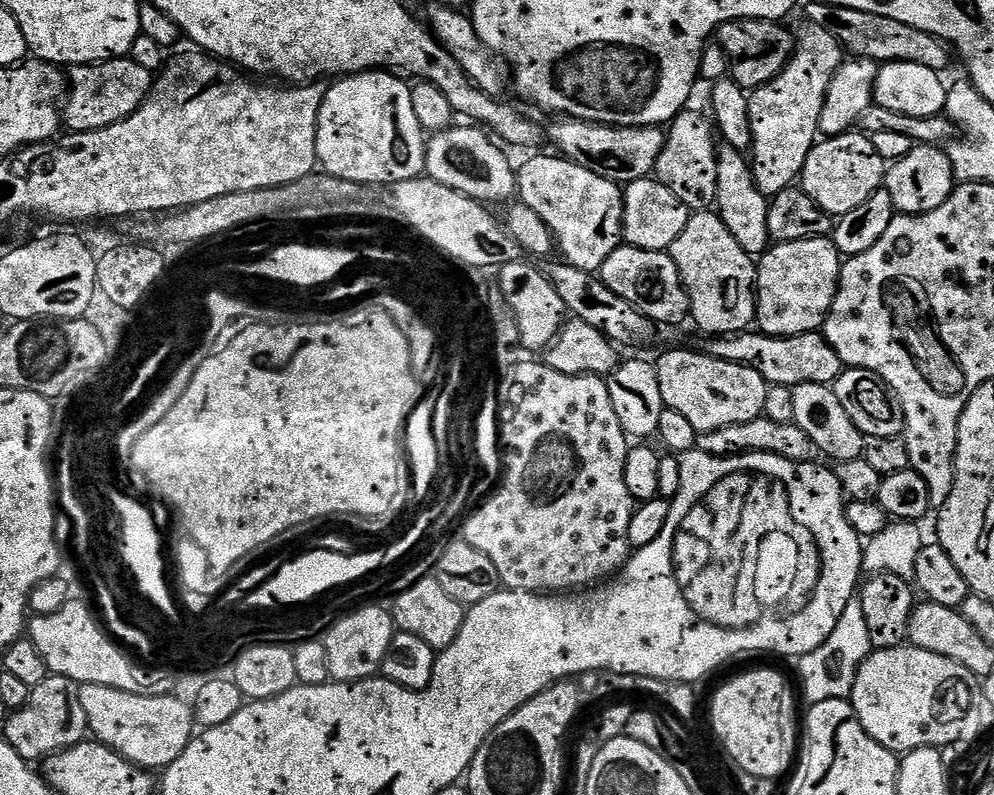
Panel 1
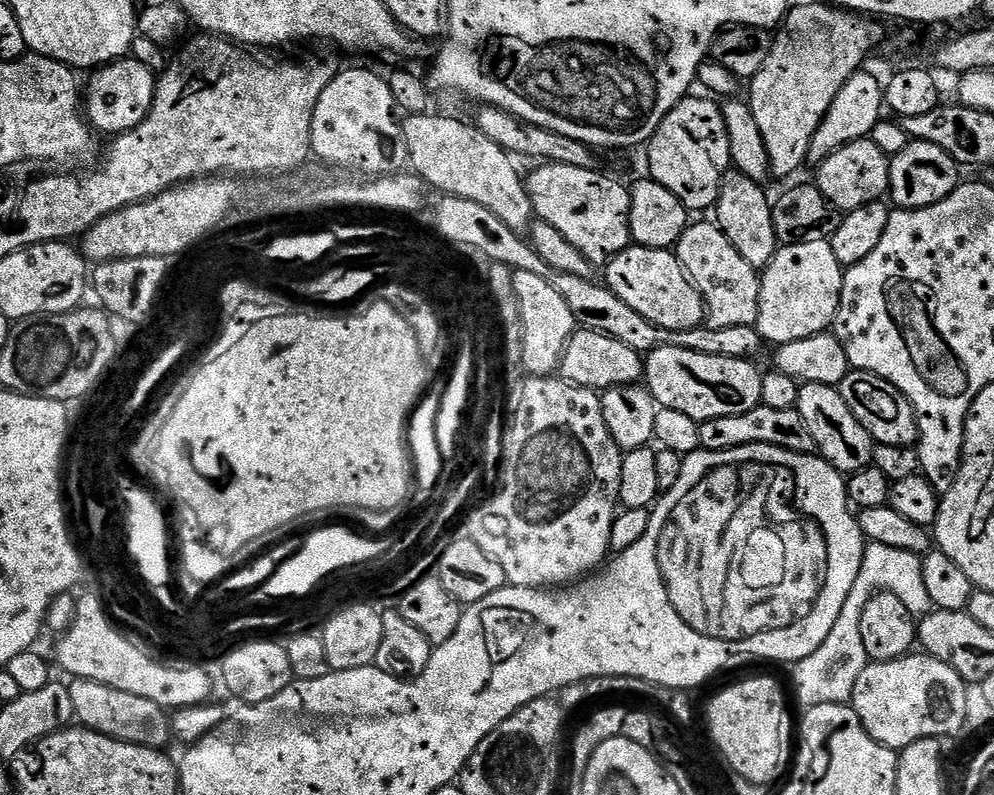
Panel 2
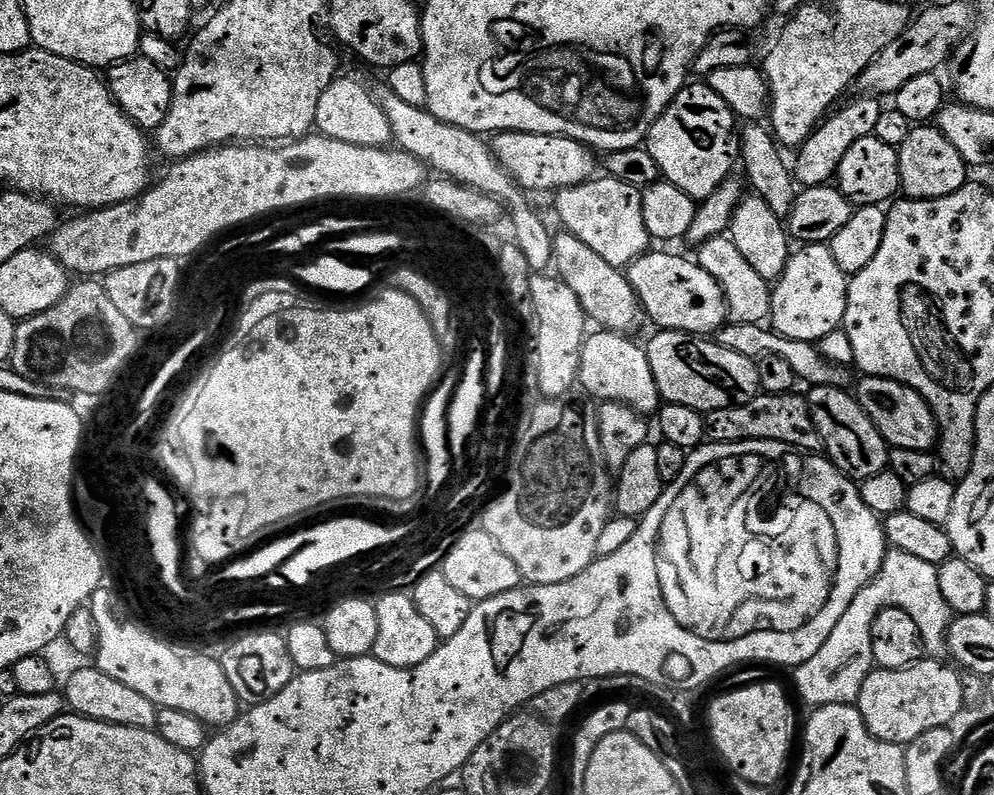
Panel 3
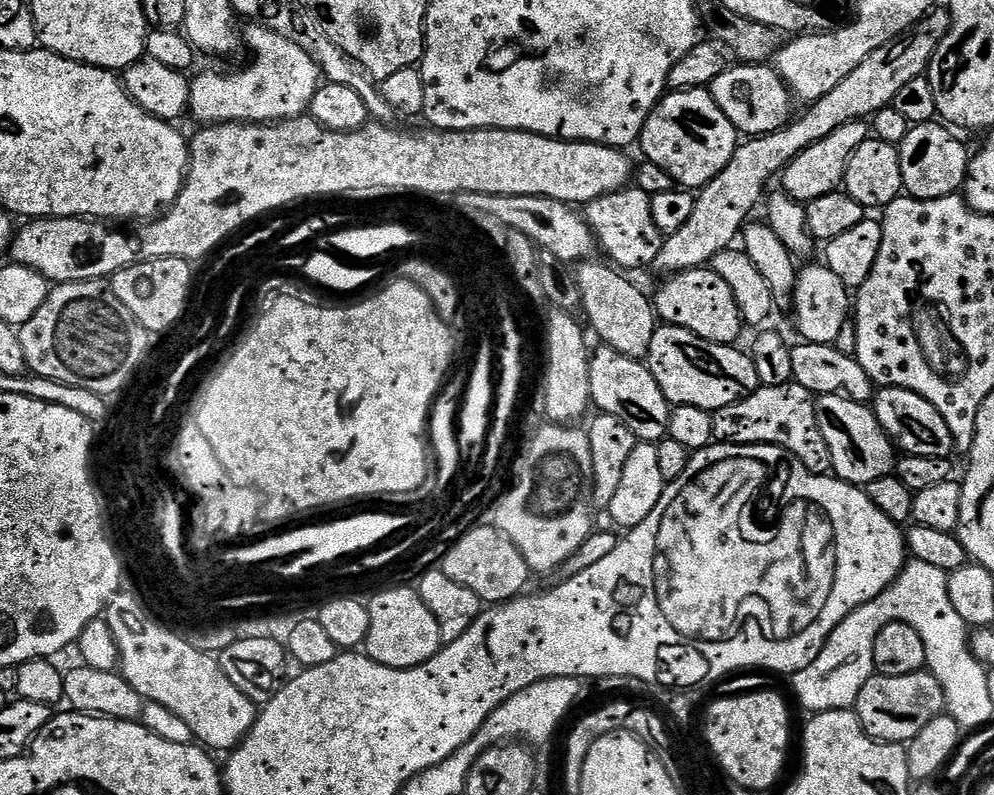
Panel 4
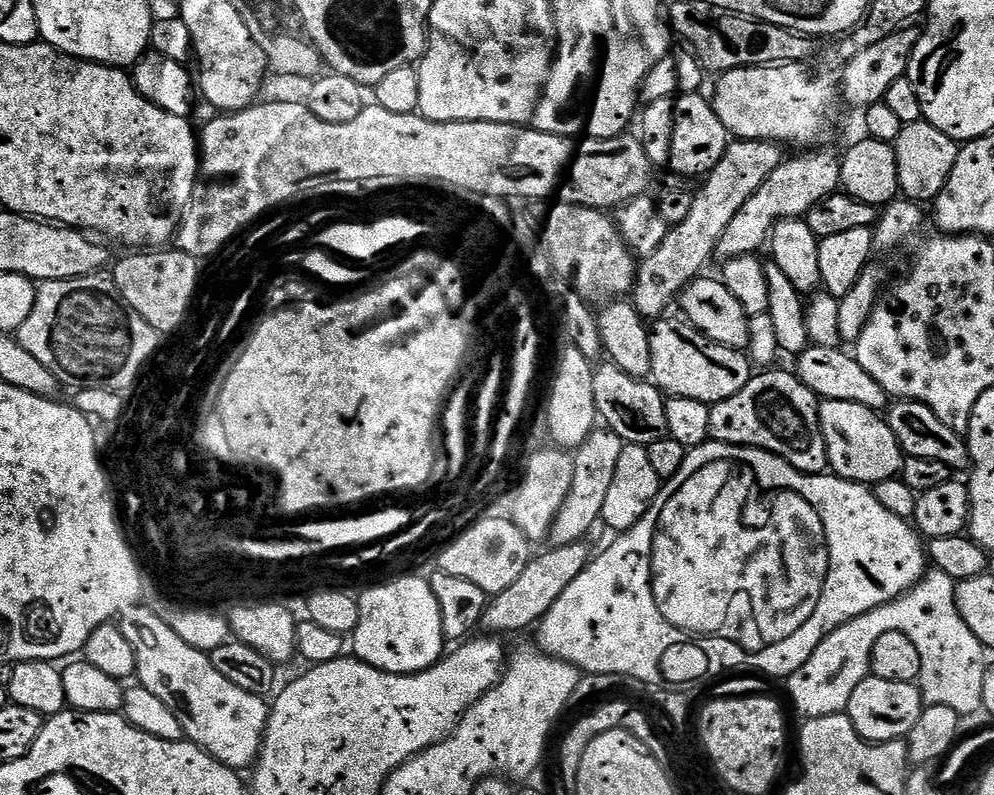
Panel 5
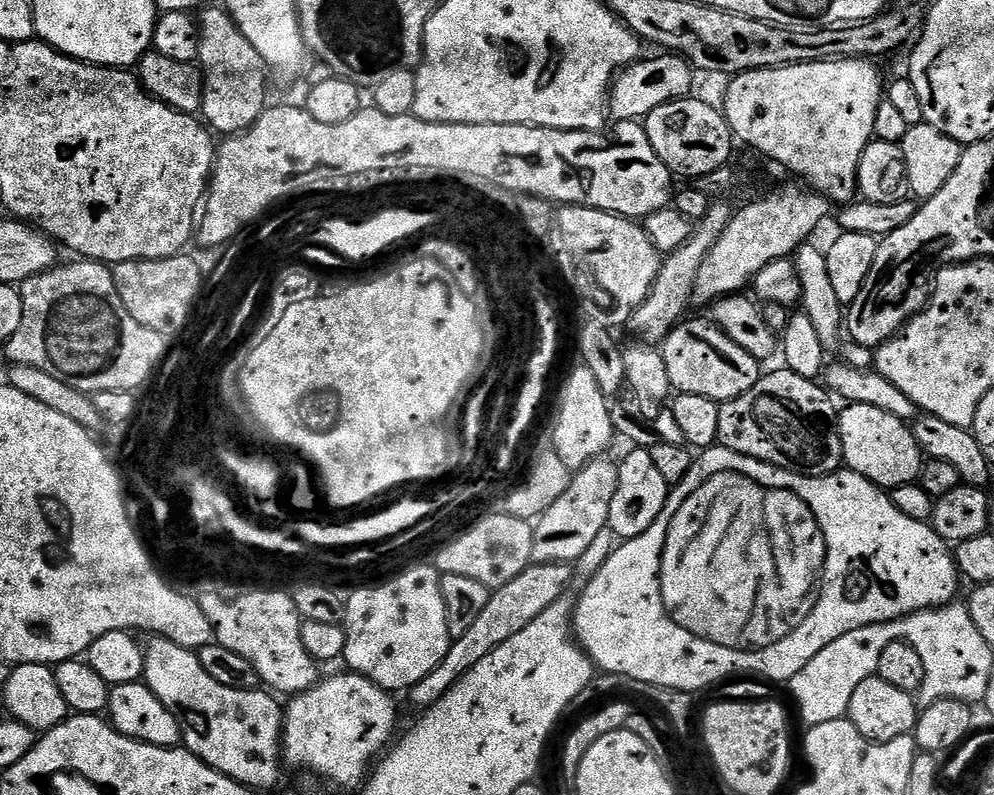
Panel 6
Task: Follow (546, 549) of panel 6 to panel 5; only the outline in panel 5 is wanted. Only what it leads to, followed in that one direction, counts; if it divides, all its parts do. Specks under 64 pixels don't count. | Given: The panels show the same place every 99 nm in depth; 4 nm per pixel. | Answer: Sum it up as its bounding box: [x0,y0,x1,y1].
[550,430,624,548]

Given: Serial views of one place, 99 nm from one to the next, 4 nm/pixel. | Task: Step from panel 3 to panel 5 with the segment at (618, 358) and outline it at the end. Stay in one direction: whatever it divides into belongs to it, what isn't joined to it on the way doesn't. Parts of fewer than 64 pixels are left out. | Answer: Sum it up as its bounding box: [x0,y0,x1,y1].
[593,362,669,446]

